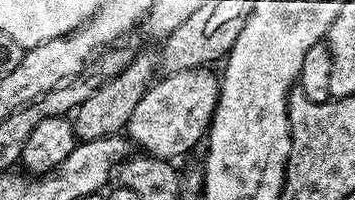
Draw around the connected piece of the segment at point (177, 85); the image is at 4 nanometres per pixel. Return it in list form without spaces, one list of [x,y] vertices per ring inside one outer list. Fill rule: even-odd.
[[[213,69],[185,70],[157,79],[144,92],[140,104],[132,111],[125,133],[129,141],[139,151],[152,158],[178,160],[181,154],[186,154],[194,145],[201,143],[207,137],[210,121],[218,103],[218,83],[220,81]]]

